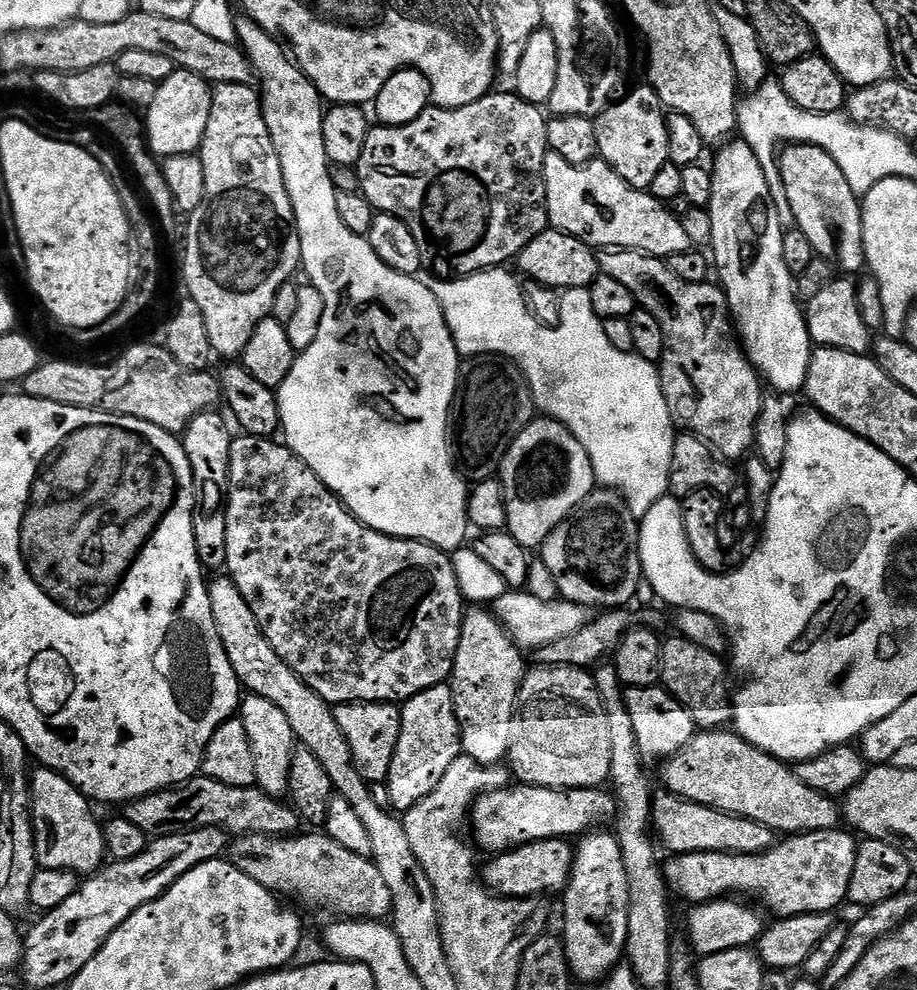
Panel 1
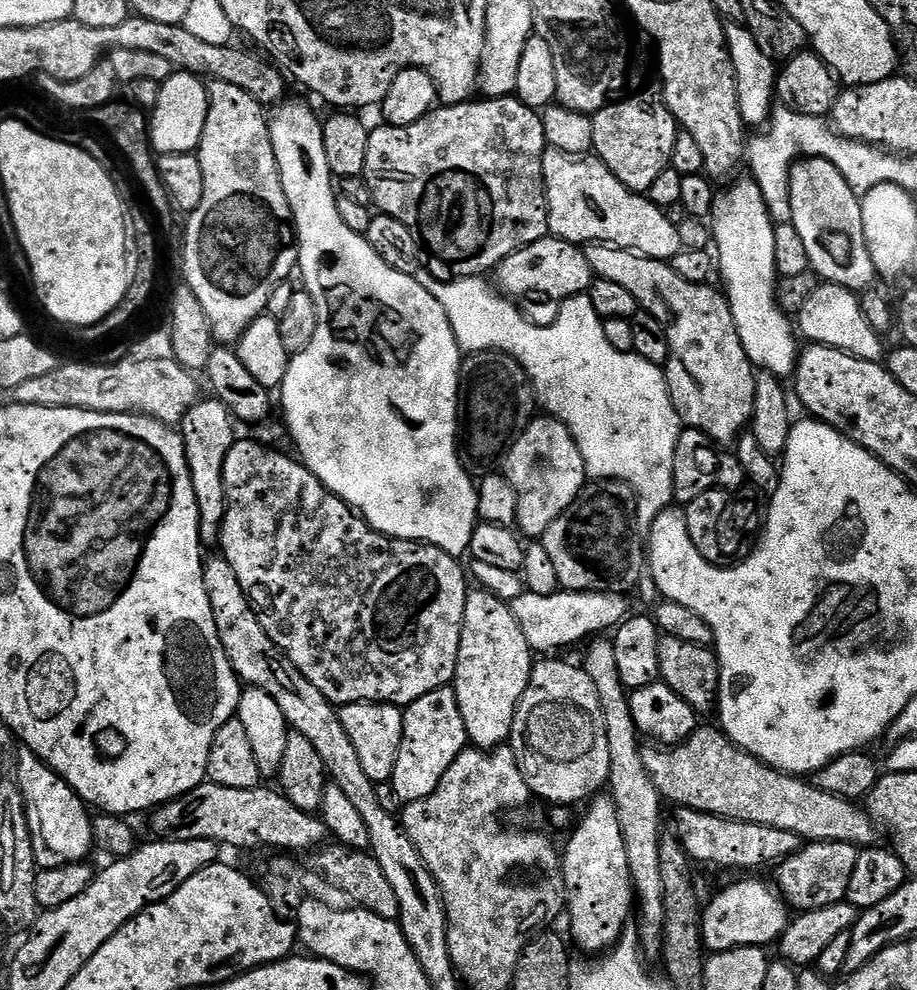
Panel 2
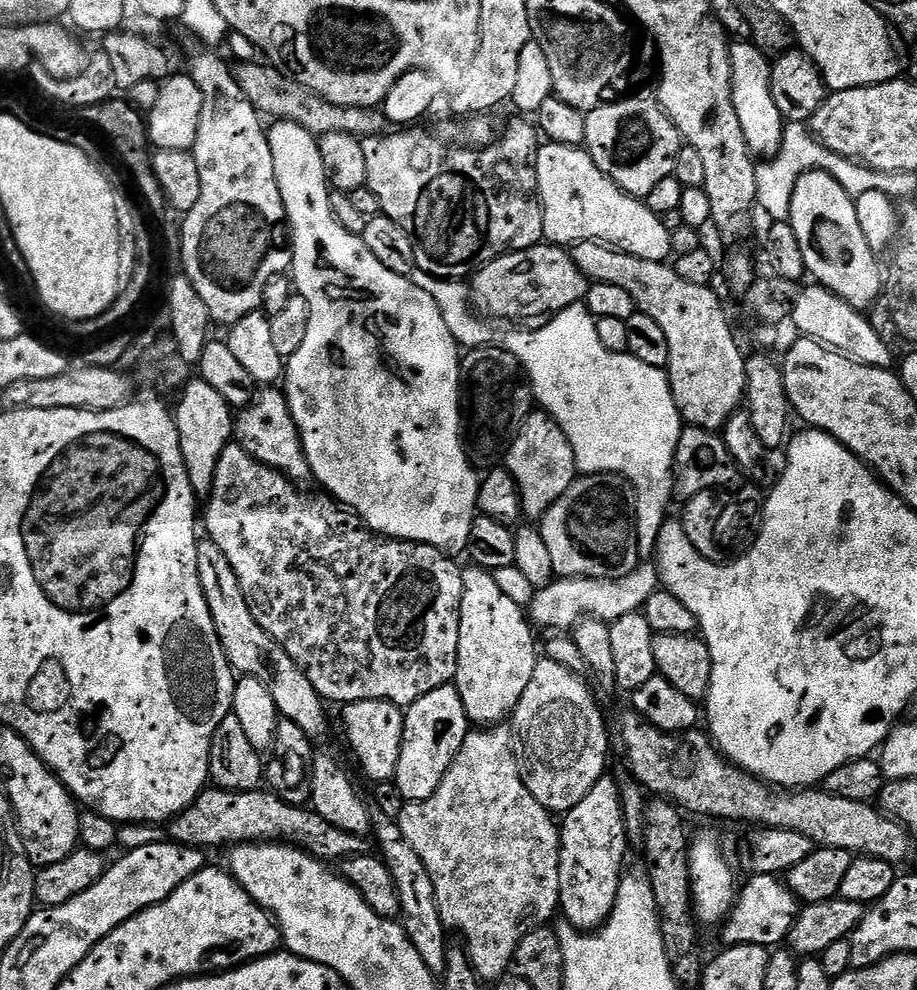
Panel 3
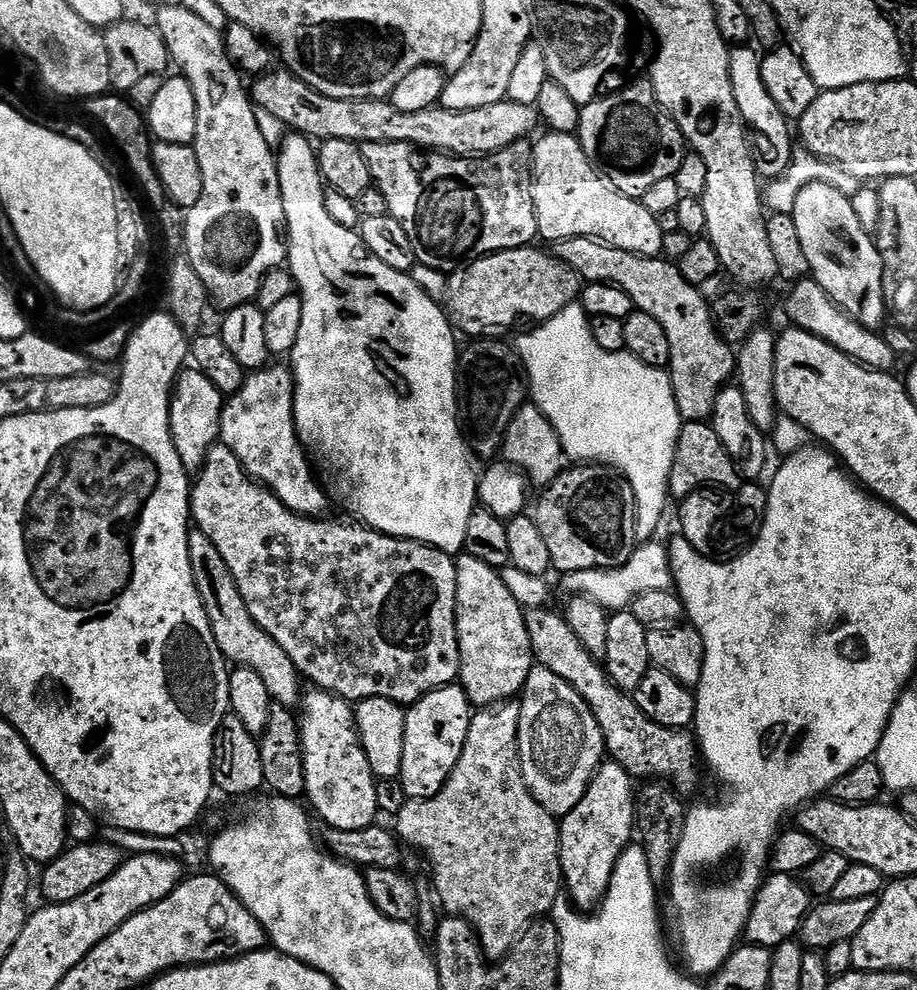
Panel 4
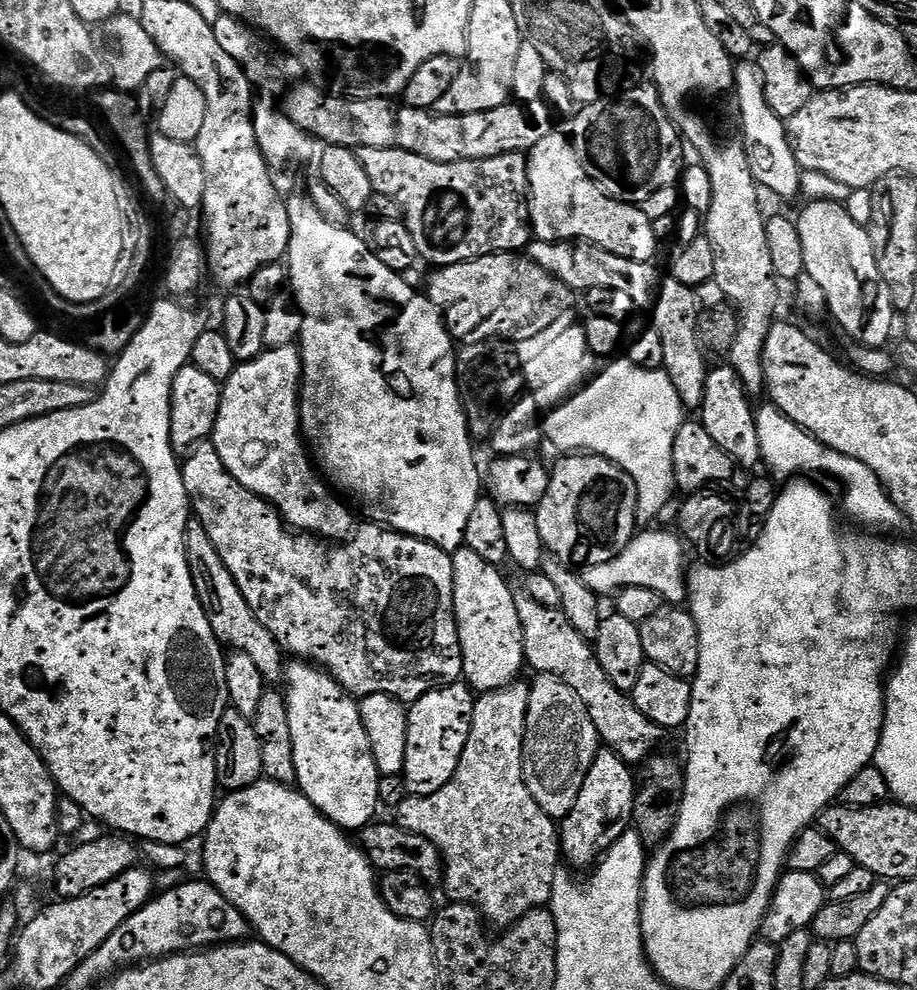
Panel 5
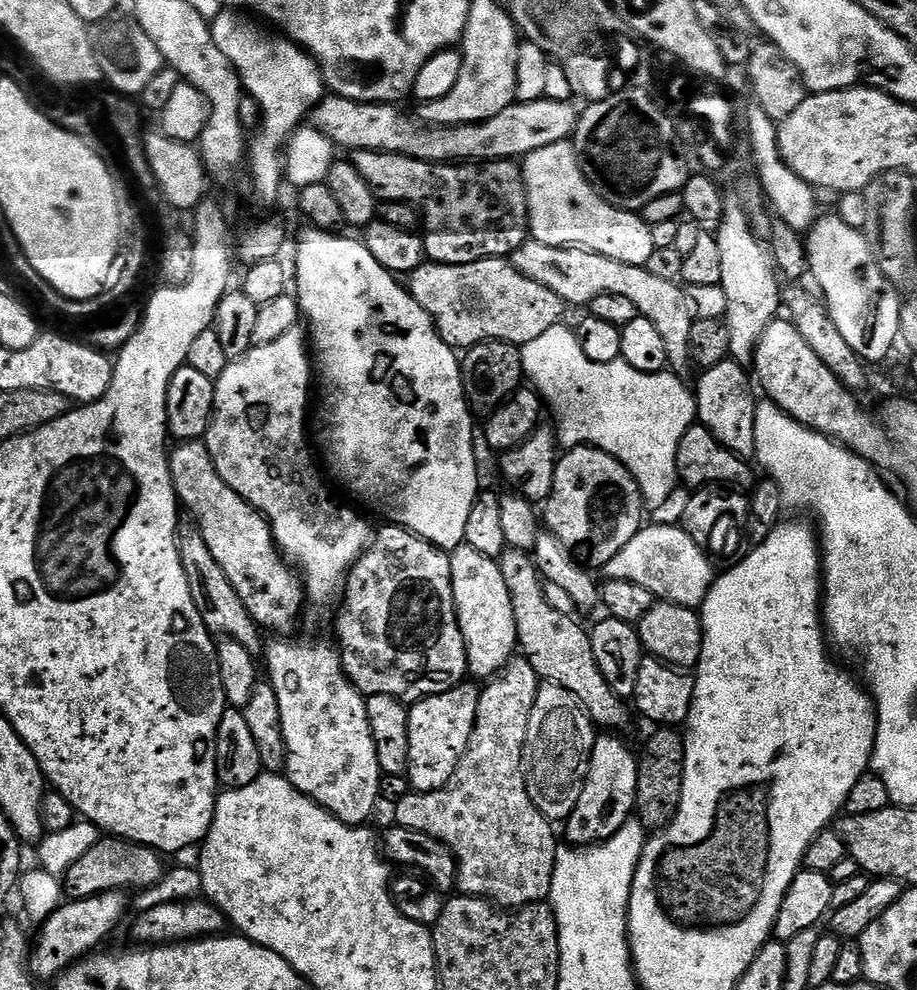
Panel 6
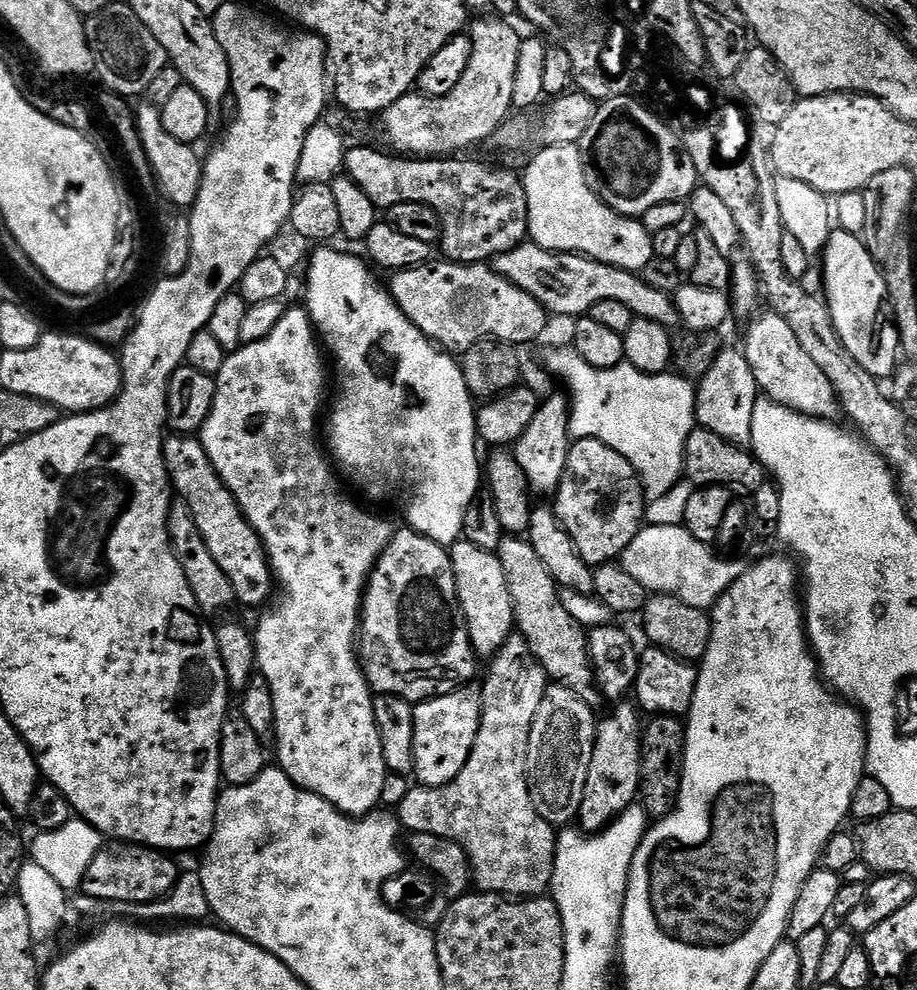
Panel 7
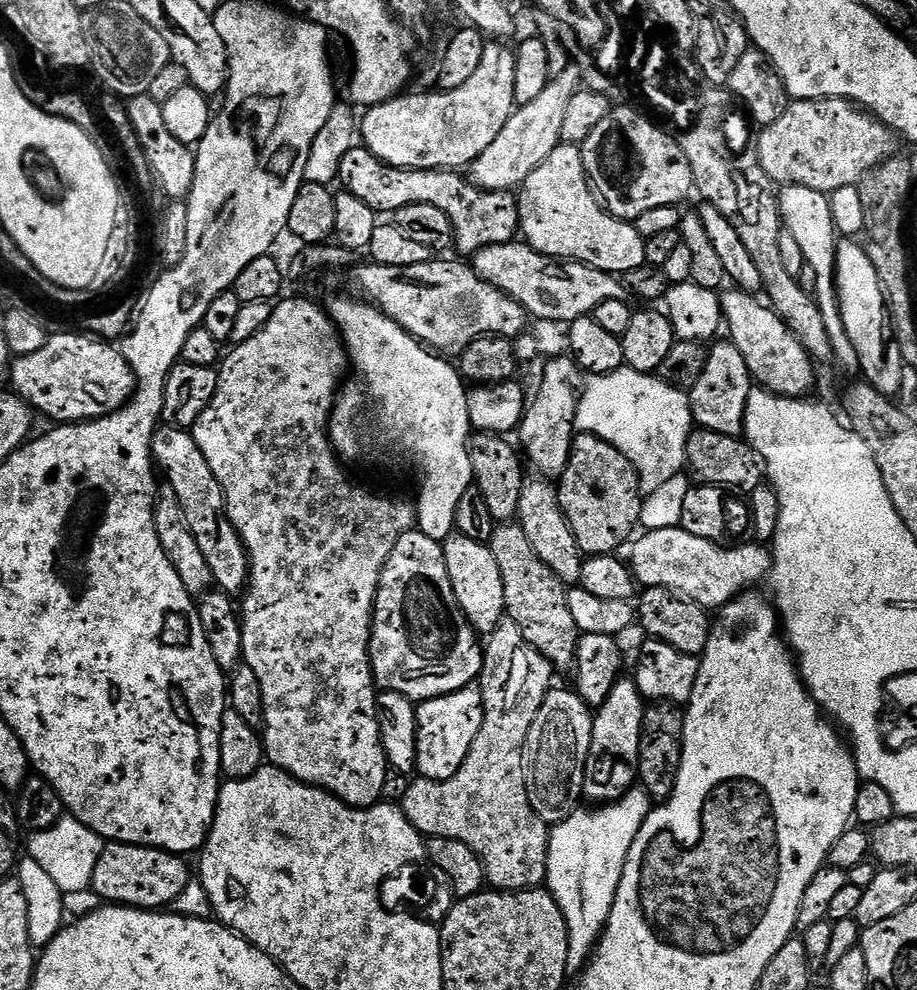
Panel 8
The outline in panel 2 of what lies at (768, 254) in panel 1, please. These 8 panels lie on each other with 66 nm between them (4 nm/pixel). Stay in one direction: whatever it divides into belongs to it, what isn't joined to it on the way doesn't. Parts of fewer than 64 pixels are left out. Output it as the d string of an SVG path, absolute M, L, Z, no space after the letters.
M745 178L717 195L712 205L710 236L714 241L718 276L724 279L722 288L728 297L736 333L752 365L759 371L788 378L796 371L798 336L793 321L792 324L788 321L791 319L776 303L778 273L774 262L775 233L776 224L768 213L762 190L755 180Z

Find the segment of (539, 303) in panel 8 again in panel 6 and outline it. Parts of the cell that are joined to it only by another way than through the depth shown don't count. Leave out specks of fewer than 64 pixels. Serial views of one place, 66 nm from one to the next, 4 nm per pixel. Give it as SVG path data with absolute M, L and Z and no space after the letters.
M531 238L525 240L524 245L512 253L510 259L519 272L554 290L554 294L558 294L558 298L562 298L568 306L587 306L591 300L598 298L598 294L622 294L622 298L630 298L637 313L650 318L650 322L658 326L658 331L666 342L668 368L676 374L684 374L690 368L690 326L694 313L685 289L677 281L658 278L645 267L630 266L626 262L591 252L588 248L546 246Z

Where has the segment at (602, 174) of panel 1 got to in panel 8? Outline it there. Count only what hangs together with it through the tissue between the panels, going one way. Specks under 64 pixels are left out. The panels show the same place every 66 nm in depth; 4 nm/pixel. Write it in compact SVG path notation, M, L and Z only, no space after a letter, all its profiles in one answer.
M557 144L555 150L525 178L518 192L518 203L523 243L535 252L552 256L555 260L577 260L580 264L613 274L625 274L646 264L645 240L638 234L635 223L617 220L602 207L592 185L588 183L580 148L575 144Z

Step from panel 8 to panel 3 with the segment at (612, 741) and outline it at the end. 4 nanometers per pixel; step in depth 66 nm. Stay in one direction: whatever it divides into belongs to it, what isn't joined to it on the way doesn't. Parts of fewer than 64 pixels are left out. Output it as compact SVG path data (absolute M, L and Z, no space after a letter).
M605 774L601 780L594 782L590 794L586 794L578 806L569 810L563 820L559 825L559 911L563 919L570 921L575 928L595 930L606 923L614 910L620 878L626 868L624 855L630 847L619 783L615 779L612 781L611 775Z

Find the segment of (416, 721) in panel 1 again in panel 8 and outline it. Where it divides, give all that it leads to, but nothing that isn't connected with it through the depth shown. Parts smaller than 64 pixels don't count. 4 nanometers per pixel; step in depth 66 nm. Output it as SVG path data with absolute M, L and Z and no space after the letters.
M469 686L454 694L439 696L433 700L423 701L416 709L418 718L418 746L416 747L416 772L425 780L449 780L462 770L466 758L470 754L470 746L474 746L474 738L478 738L478 730L482 730L484 721L484 699L479 687Z

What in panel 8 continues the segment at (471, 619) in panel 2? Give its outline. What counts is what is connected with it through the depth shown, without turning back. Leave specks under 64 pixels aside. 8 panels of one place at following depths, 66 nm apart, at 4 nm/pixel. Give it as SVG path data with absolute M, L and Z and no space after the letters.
M459 534L449 536L443 545L446 570L450 574L450 586L454 586L454 598L458 598L458 606L477 633L491 634L506 616L502 570L498 570L498 562L494 562L491 547Z

